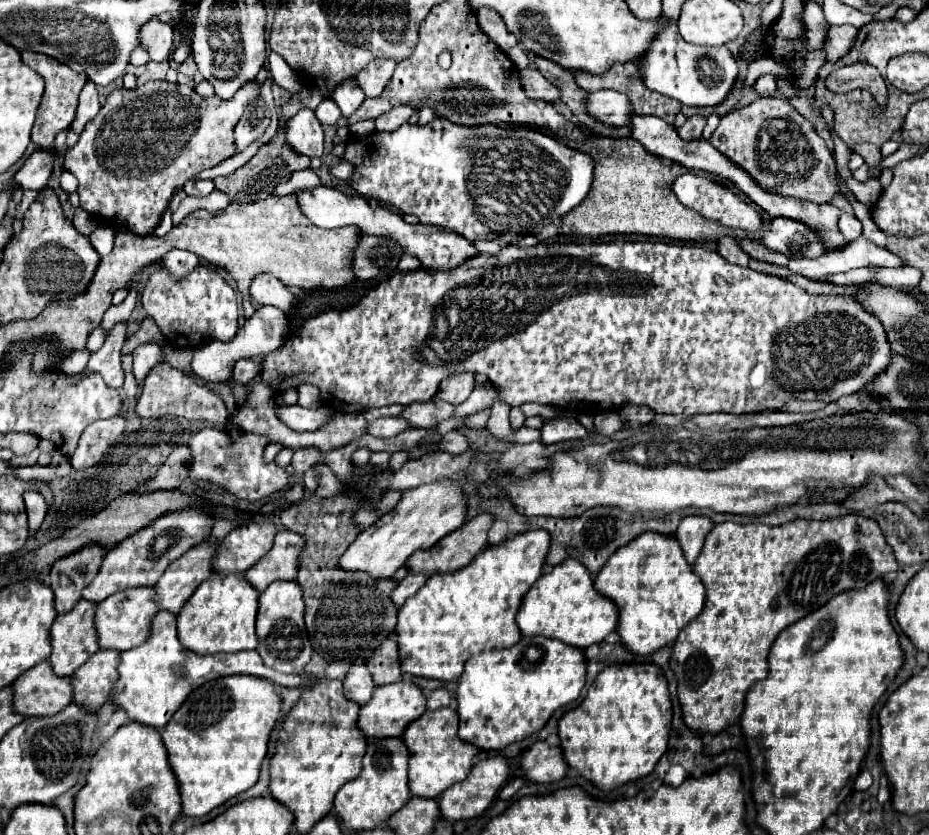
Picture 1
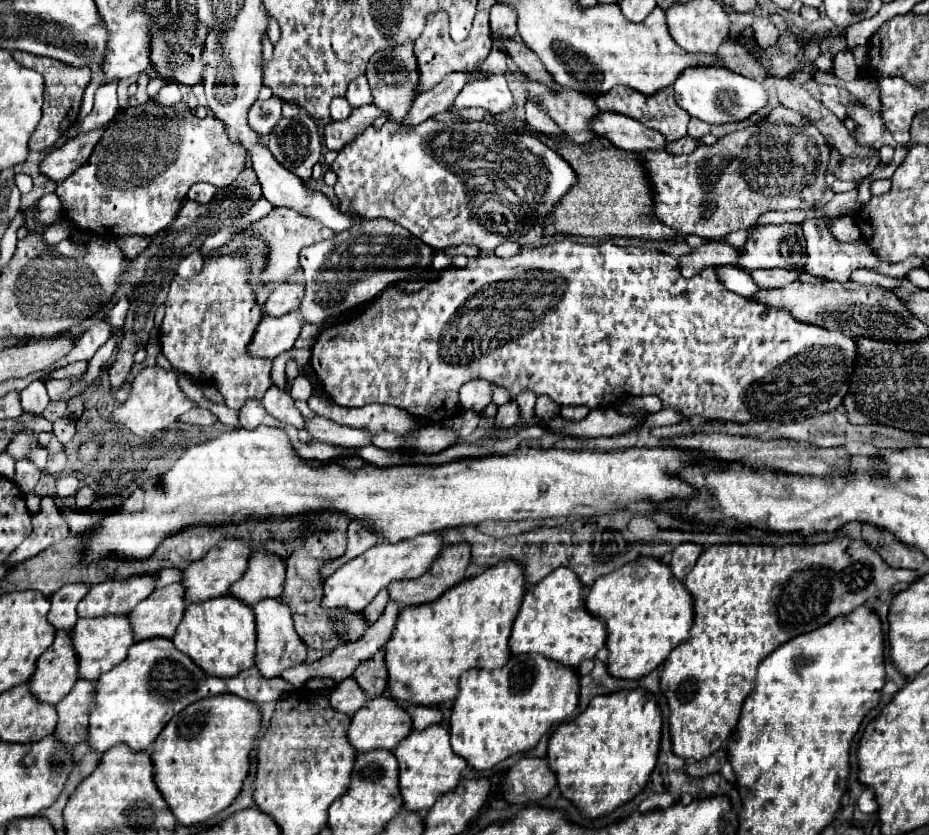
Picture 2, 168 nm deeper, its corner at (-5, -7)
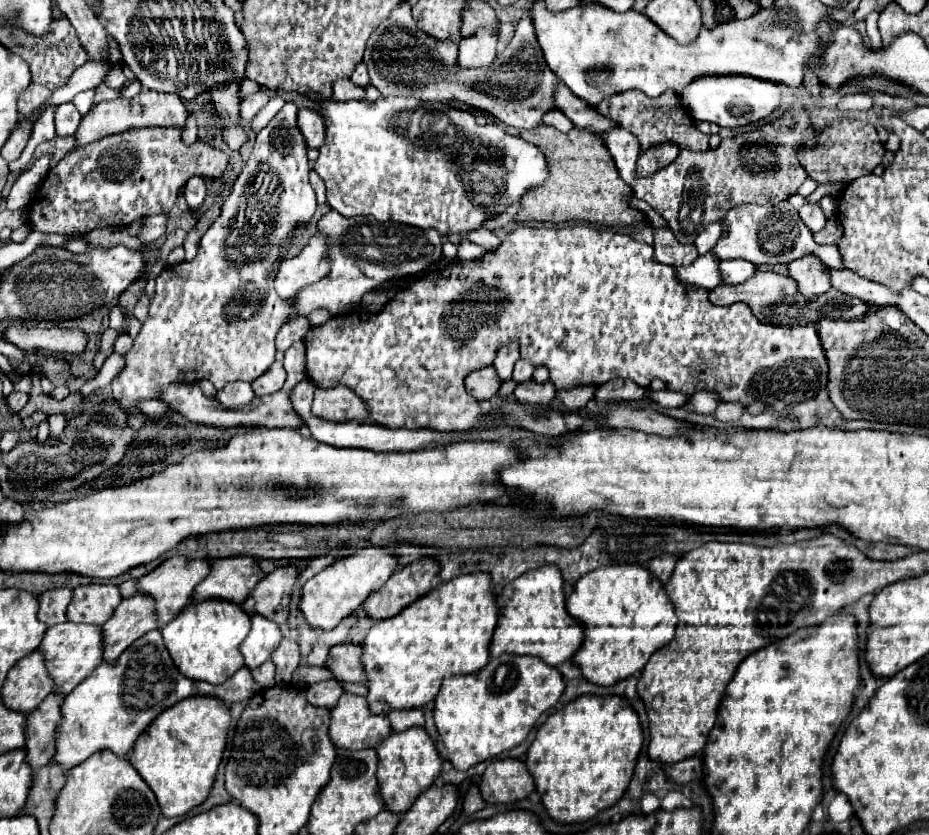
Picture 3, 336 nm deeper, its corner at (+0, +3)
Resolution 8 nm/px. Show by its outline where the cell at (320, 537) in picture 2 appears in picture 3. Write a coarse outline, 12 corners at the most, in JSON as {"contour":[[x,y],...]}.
{"contour":[[273,570],[241,608],[285,624],[297,570]]}

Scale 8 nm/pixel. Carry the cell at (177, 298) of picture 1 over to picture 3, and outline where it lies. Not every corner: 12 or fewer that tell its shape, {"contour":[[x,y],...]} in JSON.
{"contour":[[297,106],[263,128],[193,260],[157,278],[113,380],[253,382],[271,288],[317,208]]}

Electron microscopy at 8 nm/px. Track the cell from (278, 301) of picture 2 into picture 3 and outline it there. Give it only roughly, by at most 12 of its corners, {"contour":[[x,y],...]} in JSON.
{"contour":[[327,236],[281,264],[275,290],[293,298],[329,274]]}

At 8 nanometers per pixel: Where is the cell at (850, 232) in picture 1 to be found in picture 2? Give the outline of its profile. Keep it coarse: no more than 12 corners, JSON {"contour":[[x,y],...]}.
{"contour":[[850,216],[832,222],[832,234],[840,242],[862,238]]}

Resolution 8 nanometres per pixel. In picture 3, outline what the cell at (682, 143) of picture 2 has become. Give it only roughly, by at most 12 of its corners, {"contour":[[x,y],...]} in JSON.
{"contour":[[677,144],[649,148],[637,160],[637,172],[649,176],[677,158]]}

